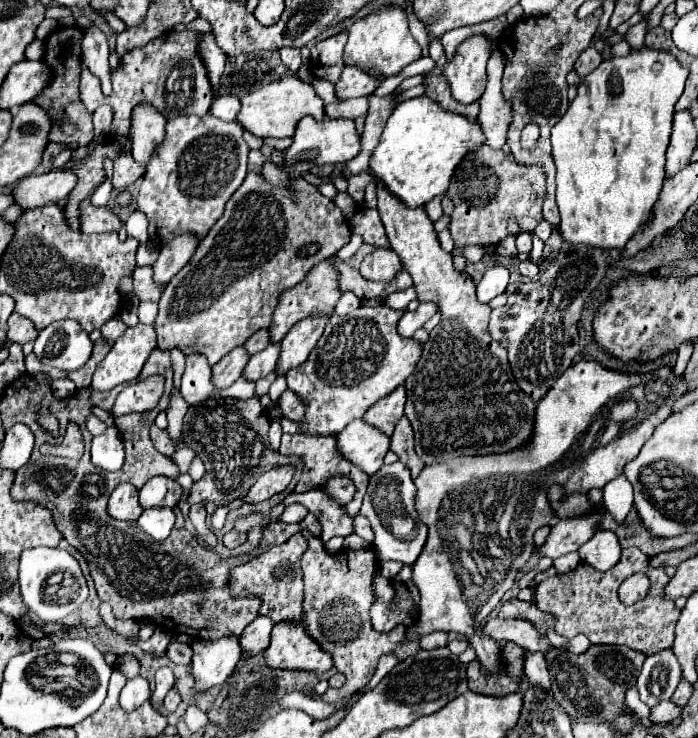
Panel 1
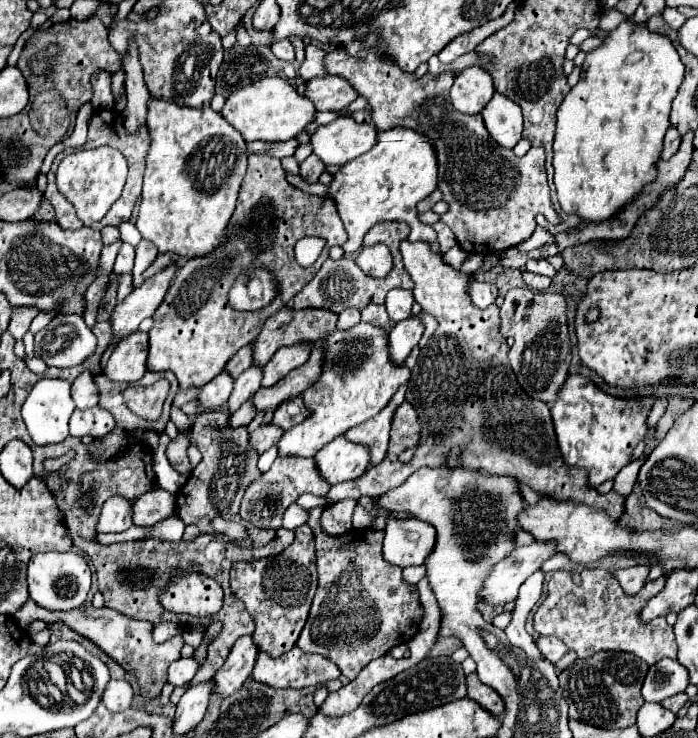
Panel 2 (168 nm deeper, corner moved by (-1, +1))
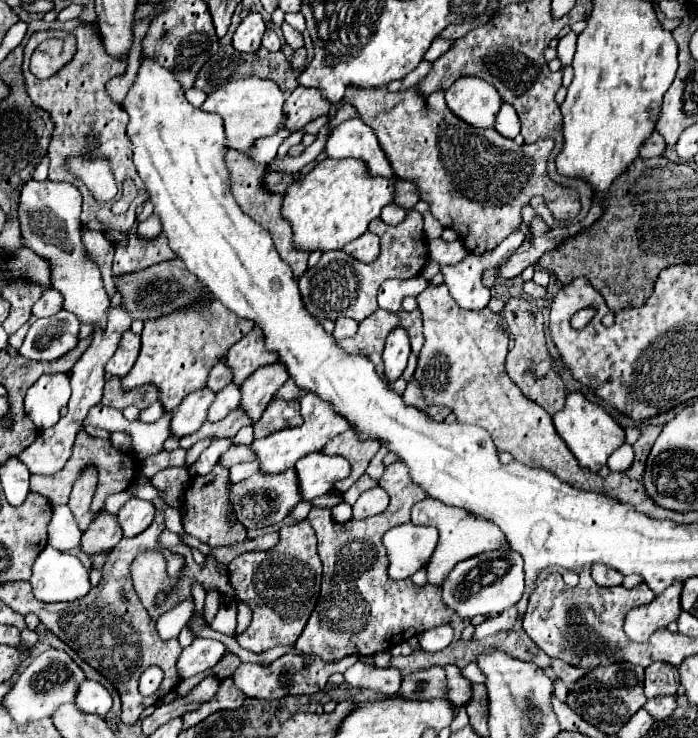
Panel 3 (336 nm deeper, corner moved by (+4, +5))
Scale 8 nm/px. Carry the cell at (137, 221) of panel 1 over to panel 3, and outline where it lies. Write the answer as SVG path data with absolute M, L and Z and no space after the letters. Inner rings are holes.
M48 287L44 291L44 295L36 301L36 305L32 309L32 315L34 317L52 317L60 309L62 309L62 305L60 305L60 293L56 293L56 289Z

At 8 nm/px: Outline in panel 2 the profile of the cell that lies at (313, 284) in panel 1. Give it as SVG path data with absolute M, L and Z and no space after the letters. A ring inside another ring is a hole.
M283 307L279 309L275 315L271 315L265 325L263 325L263 331L261 335L257 337L255 345L253 345L253 361L257 365L265 365L279 347L285 347L285 345L293 345L293 343L299 343L299 341L309 341L309 343L315 343L319 339L323 339L327 333L331 333L335 329L335 323L337 323L337 313L329 311L329 309L293 309L293 307Z

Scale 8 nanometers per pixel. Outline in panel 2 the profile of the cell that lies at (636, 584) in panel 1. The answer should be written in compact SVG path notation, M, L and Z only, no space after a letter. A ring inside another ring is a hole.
M631 565L631 567L613 571L613 575L619 579L619 583L627 595L637 595L641 591L641 587L645 587L650 570L649 565Z

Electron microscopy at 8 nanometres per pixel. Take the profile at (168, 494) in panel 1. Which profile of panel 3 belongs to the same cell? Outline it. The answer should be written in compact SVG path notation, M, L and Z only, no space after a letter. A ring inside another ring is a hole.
M142 499L126 501L116 515L116 521L118 521L124 537L136 537L144 529L148 529L148 525L152 523L154 511L156 509L150 501L142 501Z

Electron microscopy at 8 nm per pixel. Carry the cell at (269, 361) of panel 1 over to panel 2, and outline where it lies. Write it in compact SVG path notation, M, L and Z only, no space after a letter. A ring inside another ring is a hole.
M255 363L235 379L235 389L227 401L231 413L237 411L243 401L251 399L257 393L257 389L261 387L261 379L263 379L263 367L259 367Z

